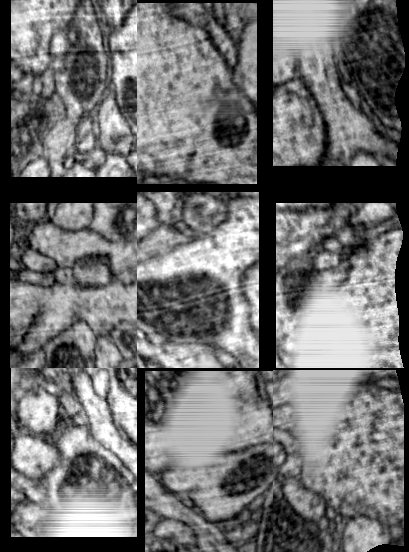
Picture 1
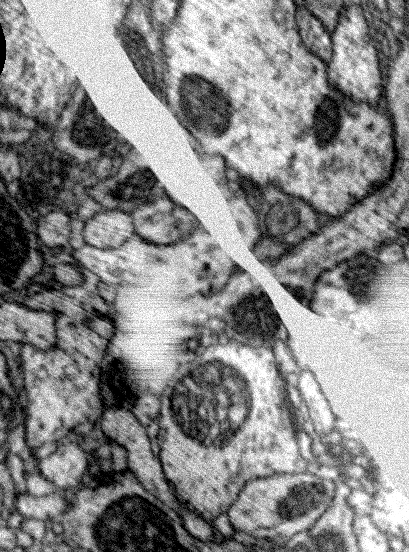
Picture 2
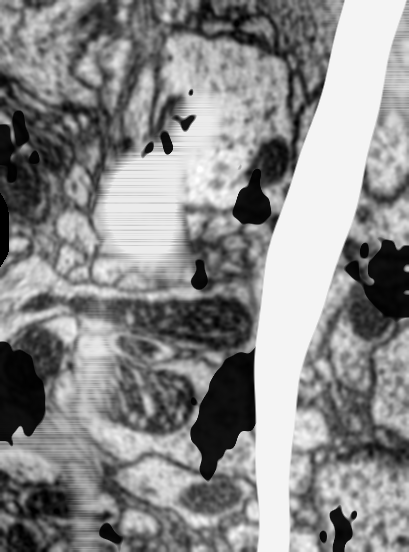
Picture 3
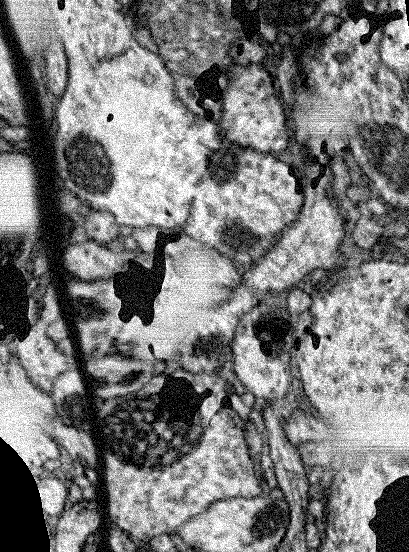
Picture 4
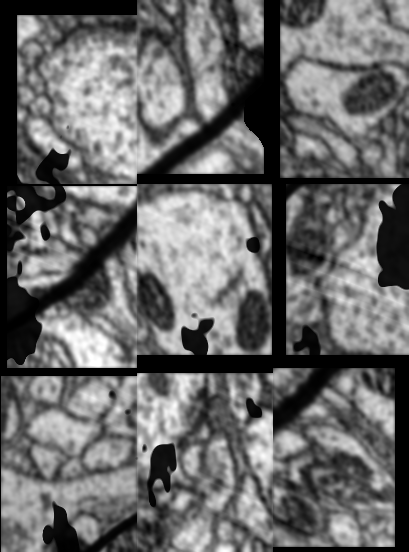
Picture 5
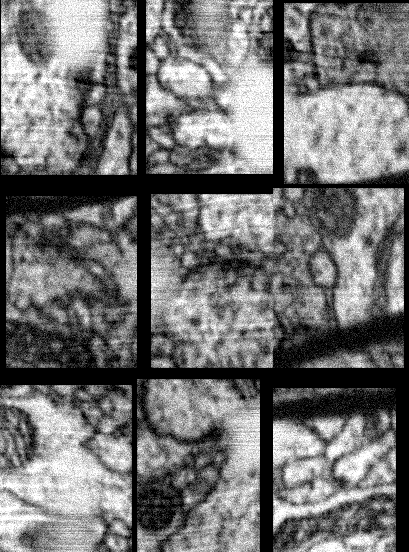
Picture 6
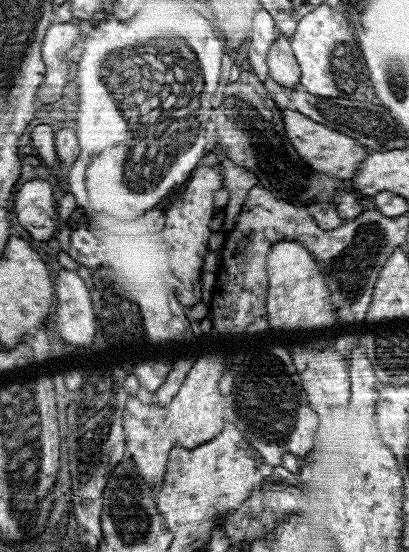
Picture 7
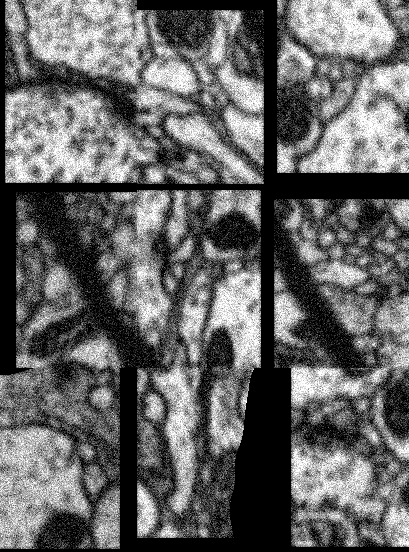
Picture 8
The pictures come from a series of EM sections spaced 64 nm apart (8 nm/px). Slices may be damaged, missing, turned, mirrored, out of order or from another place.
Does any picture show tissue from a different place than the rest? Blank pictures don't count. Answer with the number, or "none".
7

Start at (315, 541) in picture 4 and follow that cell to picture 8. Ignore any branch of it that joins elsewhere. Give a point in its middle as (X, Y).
(366, 343)

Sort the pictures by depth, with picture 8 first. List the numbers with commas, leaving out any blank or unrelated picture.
8, 6, 3, 5, 1, 2, 4

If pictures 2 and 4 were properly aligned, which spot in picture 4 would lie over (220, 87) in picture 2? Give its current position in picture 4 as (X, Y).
(102, 149)

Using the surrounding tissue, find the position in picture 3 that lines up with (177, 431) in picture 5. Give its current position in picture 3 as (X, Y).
(57, 38)

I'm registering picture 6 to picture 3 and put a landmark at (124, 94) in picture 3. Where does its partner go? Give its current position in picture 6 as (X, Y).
(97, 157)

